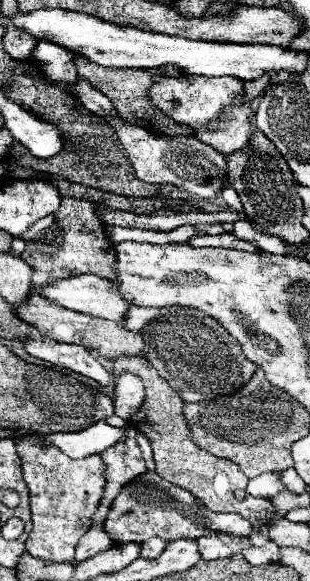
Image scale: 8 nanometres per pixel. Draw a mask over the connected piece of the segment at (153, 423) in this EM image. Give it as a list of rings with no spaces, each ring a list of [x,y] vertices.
[[[120,356],[114,362],[114,376],[118,376],[118,372],[122,372],[122,370],[130,370],[130,372],[138,374],[146,386],[144,404],[130,418],[130,424],[136,426],[136,430],[142,432],[150,440],[152,450],[154,450],[156,474],[172,484],[178,484],[178,486],[190,490],[198,500],[202,500],[214,512],[234,512],[234,514],[244,516],[252,524],[268,524],[270,518],[274,516],[274,506],[270,502],[266,502],[264,498],[254,498],[254,496],[246,496],[242,502],[236,500],[234,492],[240,488],[246,488],[248,478],[244,476],[244,472],[240,472],[240,466],[236,466],[234,462],[216,458],[208,452],[202,452],[198,446],[194,446],[194,442],[188,434],[188,426],[184,426],[182,400],[168,386],[168,382],[164,382],[164,378],[160,378],[156,368],[152,368],[144,358],[138,358],[138,356]]]

